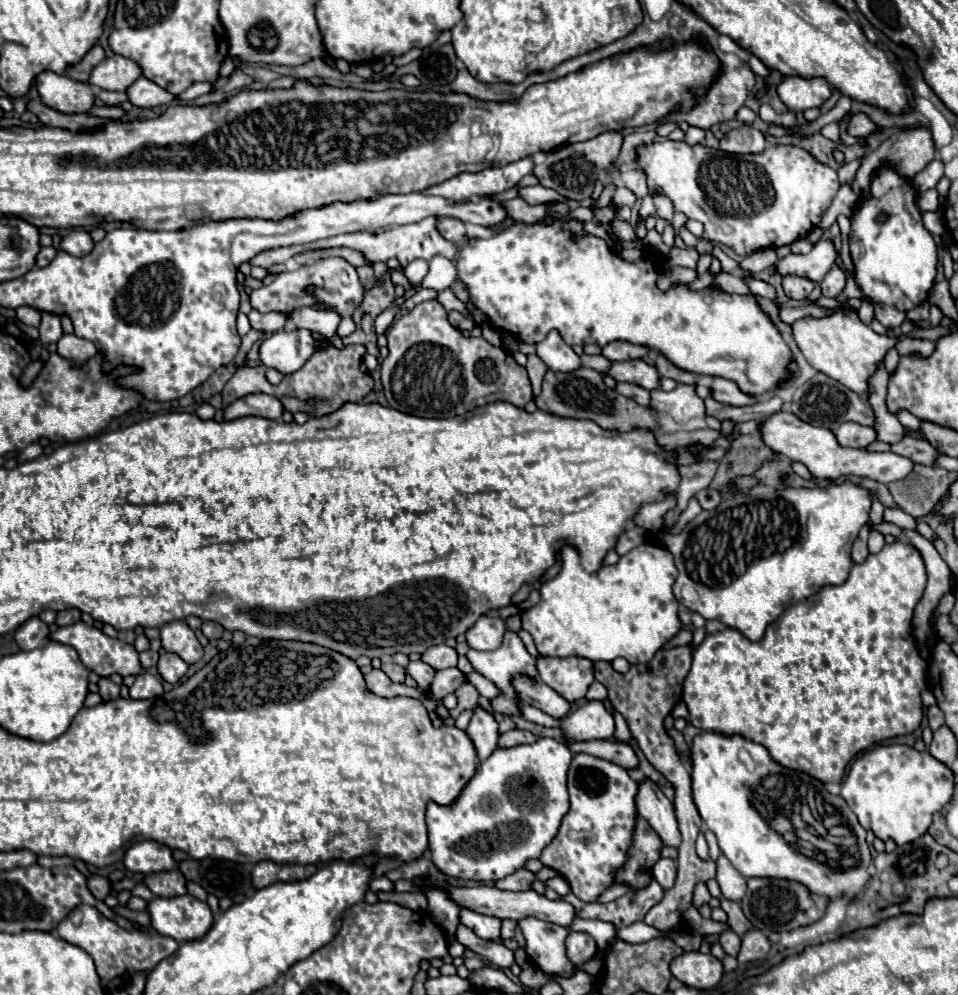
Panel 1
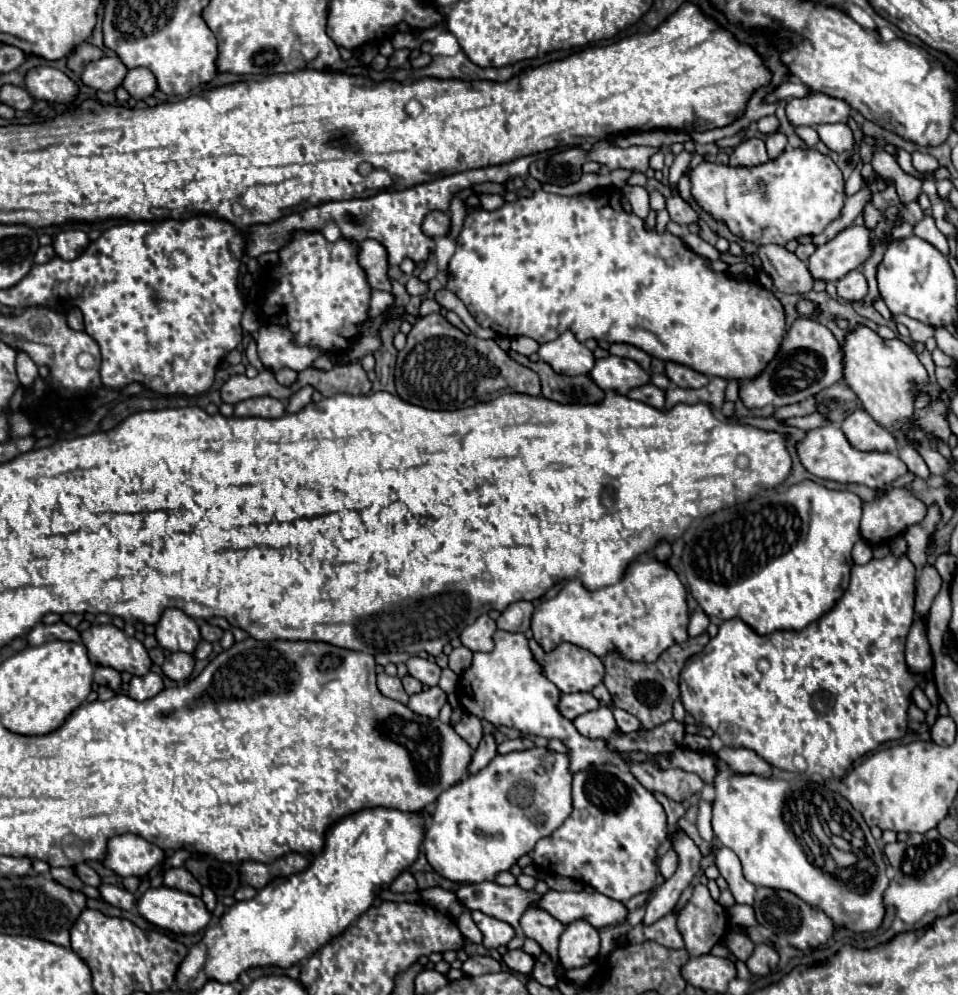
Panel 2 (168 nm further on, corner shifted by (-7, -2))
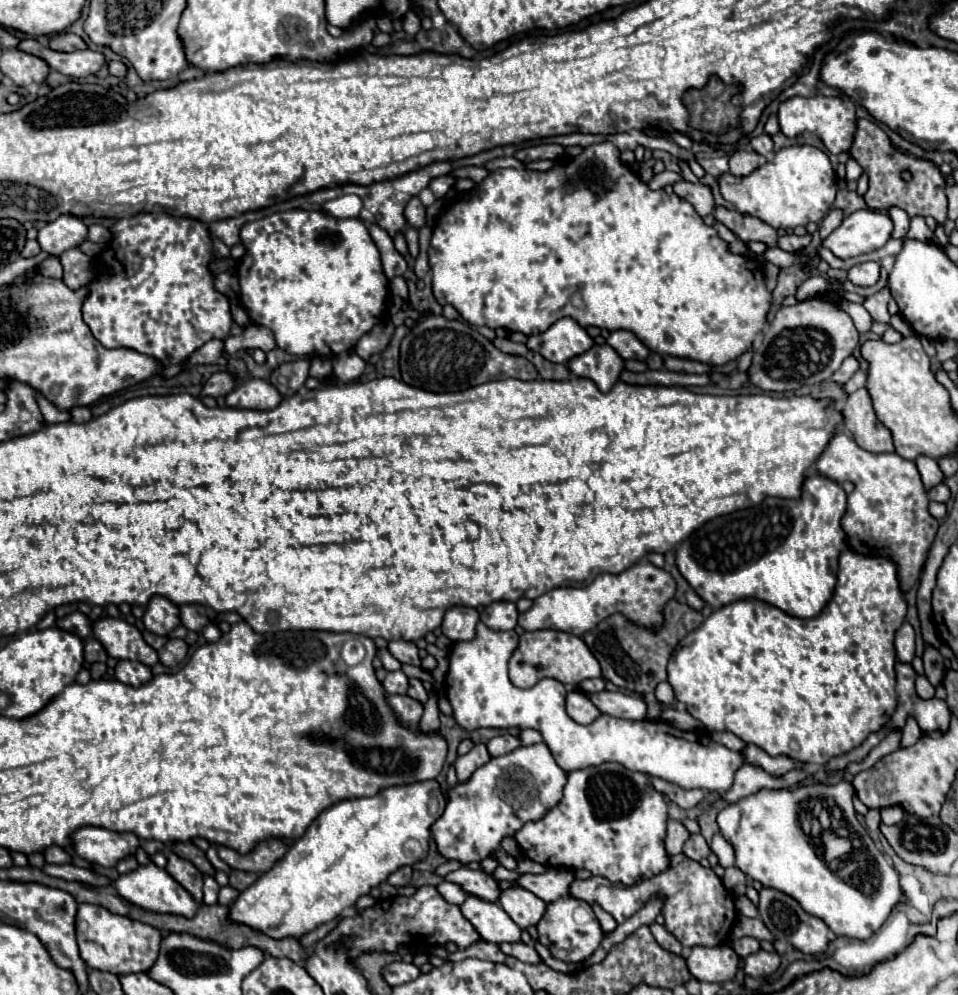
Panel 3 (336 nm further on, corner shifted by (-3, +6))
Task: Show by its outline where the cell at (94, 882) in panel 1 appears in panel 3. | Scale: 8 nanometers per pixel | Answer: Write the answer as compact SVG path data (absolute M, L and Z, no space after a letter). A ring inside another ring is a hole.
M49 847L45 853L45 859L47 859L47 863L57 863L57 865L65 865L65 863L71 863L71 855L65 851L65 849L61 849L61 847Z

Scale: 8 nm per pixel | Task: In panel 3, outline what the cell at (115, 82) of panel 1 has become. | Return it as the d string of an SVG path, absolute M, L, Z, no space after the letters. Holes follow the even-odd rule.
M35 39L19 41L17 49L45 59L51 69L57 69L59 73L75 77L75 79L95 75L105 65L103 53L97 53L97 51L91 51L91 49L73 51L73 53L57 53L49 47L41 47Z

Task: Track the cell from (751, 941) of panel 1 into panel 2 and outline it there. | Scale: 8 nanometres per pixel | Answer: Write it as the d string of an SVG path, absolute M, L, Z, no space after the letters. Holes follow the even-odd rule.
M765 943L755 945L753 955L747 959L747 967L753 975L767 975L777 967L777 963L779 963L779 955Z

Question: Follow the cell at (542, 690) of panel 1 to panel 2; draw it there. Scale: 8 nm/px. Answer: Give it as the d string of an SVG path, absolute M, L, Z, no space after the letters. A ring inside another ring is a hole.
M571 693L571 695L563 695L561 703L559 703L559 711L563 711L563 715L567 715L567 719L575 719L581 713L599 709L599 701L591 695L591 693Z

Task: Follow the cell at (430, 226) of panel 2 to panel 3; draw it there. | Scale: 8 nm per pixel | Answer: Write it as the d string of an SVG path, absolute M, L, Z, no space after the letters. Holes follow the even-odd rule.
M413 197L407 207L405 207L405 219L411 227L415 229L421 229L425 225L425 207L423 203L419 201L419 197Z

